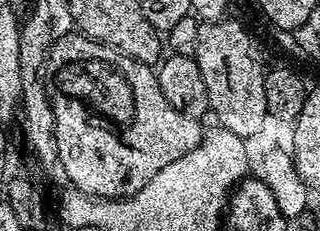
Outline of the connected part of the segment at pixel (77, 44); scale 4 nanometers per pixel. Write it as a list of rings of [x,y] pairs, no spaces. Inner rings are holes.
[[[59,35],[55,39],[54,44],[50,47],[50,53],[46,55],[44,65],[46,93],[50,95],[50,105],[54,115],[54,141],[58,151],[57,163],[59,165],[62,164],[67,178],[70,179],[69,183],[73,187],[79,188],[86,196],[93,196],[104,200],[131,196],[140,191],[153,176],[160,174],[160,170],[164,170],[164,166],[168,166],[171,162],[176,162],[176,158],[184,158],[184,154],[188,154],[188,150],[196,150],[196,146],[200,146],[204,135],[204,127],[202,128],[203,121],[199,117],[189,116],[180,110],[176,110],[176,106],[172,106],[172,102],[168,102],[168,98],[164,98],[164,90],[160,90],[157,71],[151,65],[140,62],[131,56],[125,56],[124,53],[108,47],[107,44],[89,40],[84,35],[73,35]]]

